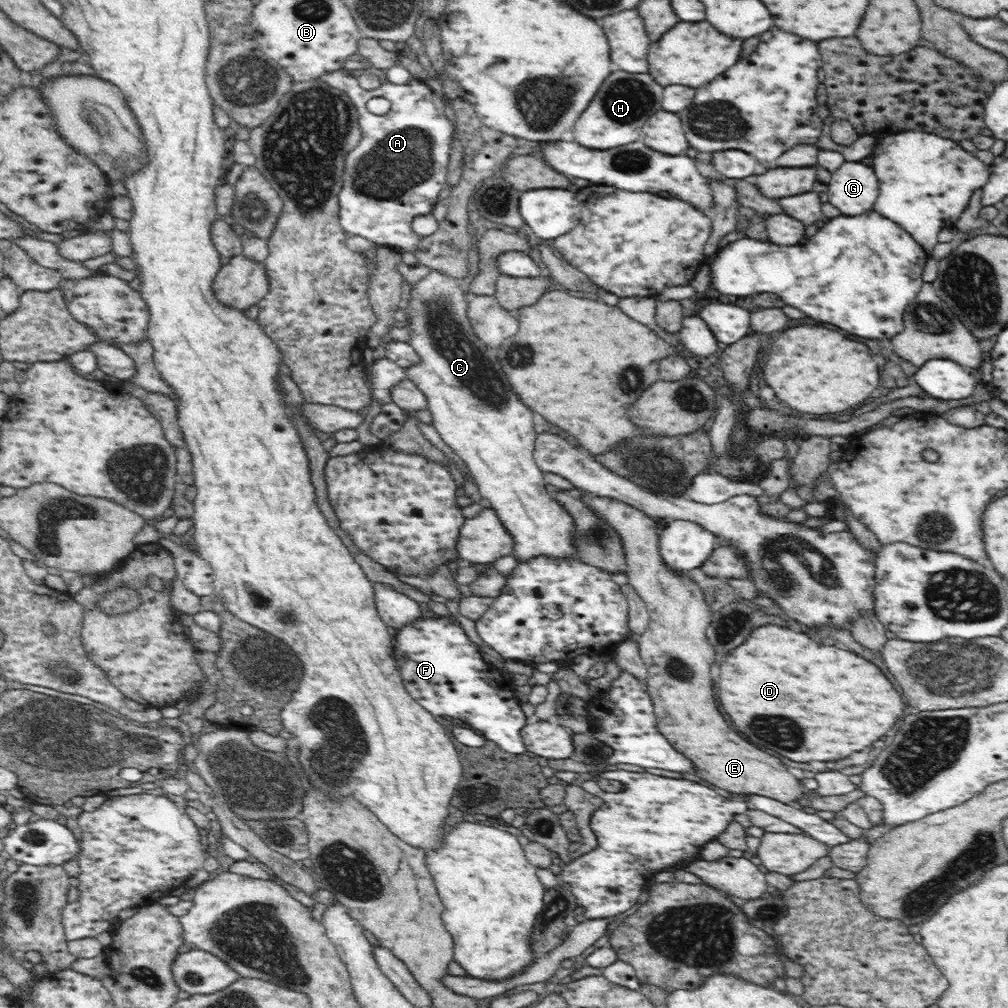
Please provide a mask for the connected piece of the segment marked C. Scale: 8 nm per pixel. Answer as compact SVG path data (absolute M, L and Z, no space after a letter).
M431 269L422 280L410 289L410 303L404 309L405 319L400 325L410 328L408 343L420 355L420 364L404 368L410 379L426 396L432 426L454 453L466 463L478 485L479 494L487 506L497 514L508 535L514 539L512 555L519 562L536 556L551 560L576 557L574 519L546 489L544 472L534 459L537 433L534 430L533 412L516 396L509 380L500 368L496 351L488 348L475 334L467 315L466 293L460 282L443 272Z

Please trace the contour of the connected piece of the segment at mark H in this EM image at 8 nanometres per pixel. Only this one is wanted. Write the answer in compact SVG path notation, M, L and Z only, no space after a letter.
M615 70L604 80L600 94L596 94L596 98L590 102L588 110L578 118L574 126L574 142L594 150L610 150L640 140L640 128L654 112L662 110L663 87L656 84L650 74L632 74Z

